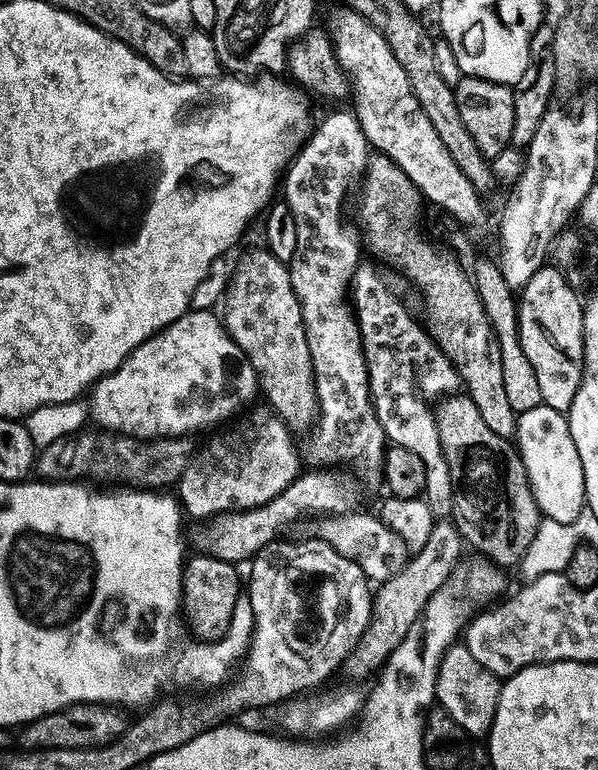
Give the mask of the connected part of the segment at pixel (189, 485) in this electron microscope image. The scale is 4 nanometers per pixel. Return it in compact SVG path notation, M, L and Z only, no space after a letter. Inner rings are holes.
M267 407L255 408L248 410L253 412L245 411L227 426L213 431L209 435L213 436L201 448L199 445L192 461L186 466L186 474L182 474L178 485L178 500L183 511L193 516L193 521L203 522L224 512L238 512L241 508L262 506L270 502L270 498L282 494L282 490L286 490L286 486L300 475L302 471L300 456L292 445L294 436L284 419Z

